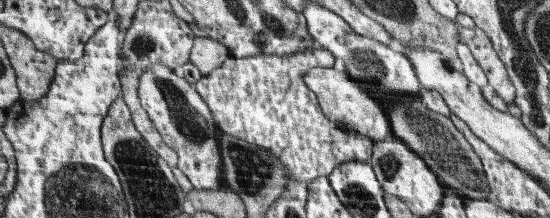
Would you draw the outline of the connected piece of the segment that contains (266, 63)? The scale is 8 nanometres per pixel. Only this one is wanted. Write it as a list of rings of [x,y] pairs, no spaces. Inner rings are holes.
[[[322,47],[285,56],[232,56],[222,67],[196,81],[195,87],[209,104],[219,130],[278,154],[290,183],[312,182],[322,175],[329,177],[342,163],[369,161],[373,155],[373,139],[334,124],[304,81],[304,74],[312,68],[337,65],[334,55]]]

